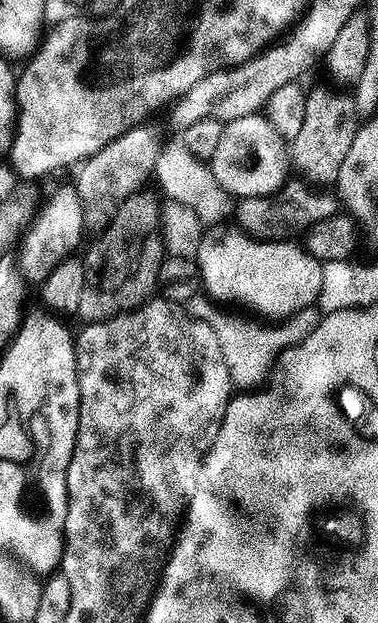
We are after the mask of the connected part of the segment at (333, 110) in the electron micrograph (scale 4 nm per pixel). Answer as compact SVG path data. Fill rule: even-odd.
M317 86L305 96L307 112L303 116L303 125L299 127L299 136L291 140L291 162L302 179L321 188L334 185L347 157L347 148L357 134L359 115L352 97L340 94L329 86Z

